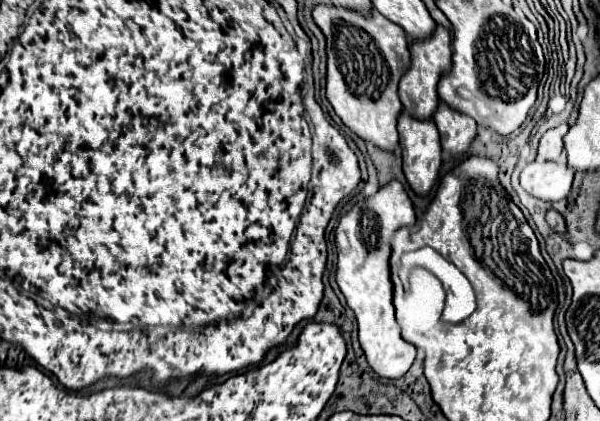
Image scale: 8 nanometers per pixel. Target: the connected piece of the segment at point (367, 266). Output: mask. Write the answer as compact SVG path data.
M391 181L373 197L359 201L345 217L341 217L339 227L335 229L337 285L349 309L355 313L359 345L369 367L385 379L403 377L417 357L417 349L401 339L401 331L395 321L393 283L389 269L391 235L399 231L399 227L413 227L415 221L417 215L403 185L399 181Z

